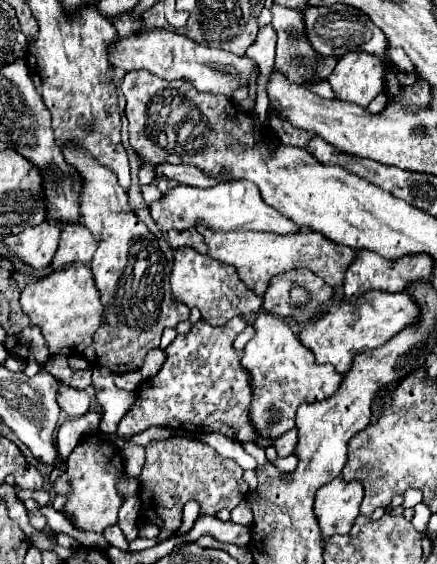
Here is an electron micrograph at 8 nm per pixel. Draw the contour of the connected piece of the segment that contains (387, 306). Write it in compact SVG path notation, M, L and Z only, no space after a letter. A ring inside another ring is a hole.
M369 290L361 294L355 302L333 300L333 304L321 318L311 320L301 328L299 340L315 354L317 364L329 362L335 366L339 374L345 374L351 368L355 354L385 344L389 338L393 338L405 326L413 324L417 318L419 318L417 304L413 304L413 298L409 294L405 292L389 294L381 290Z

